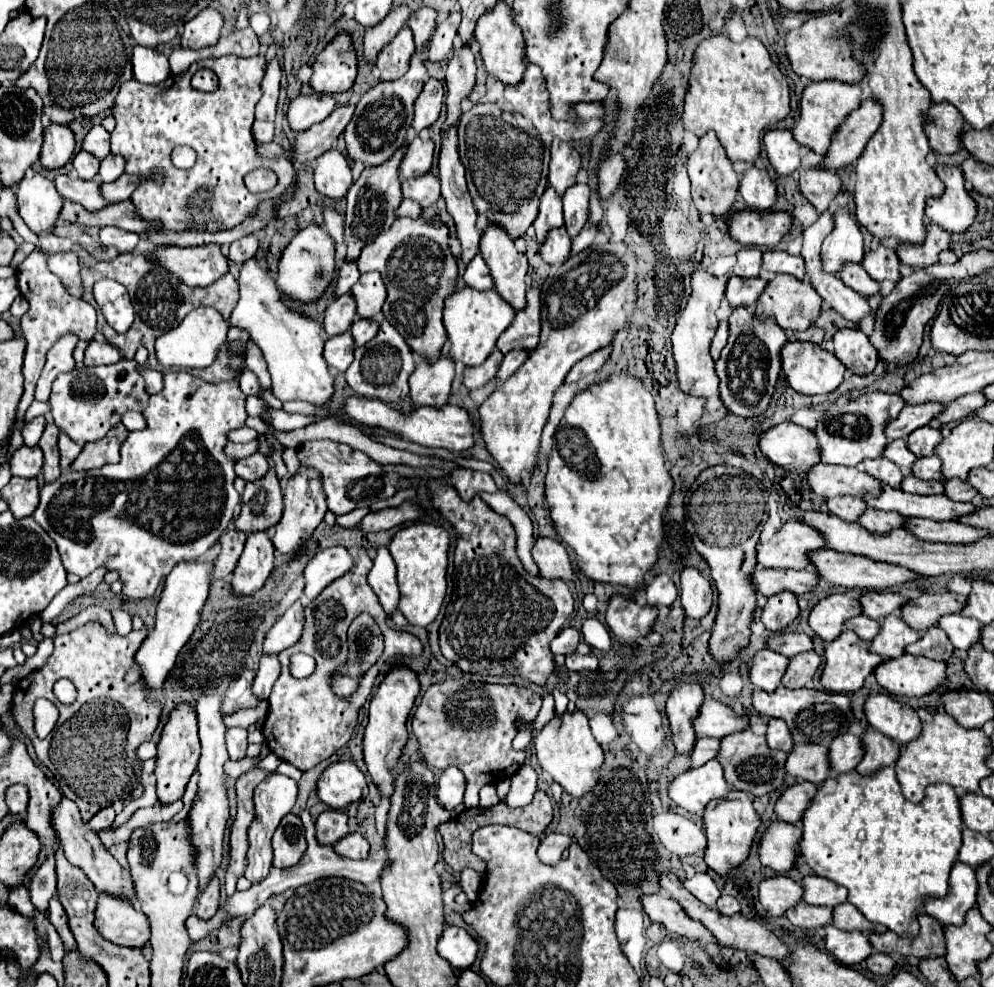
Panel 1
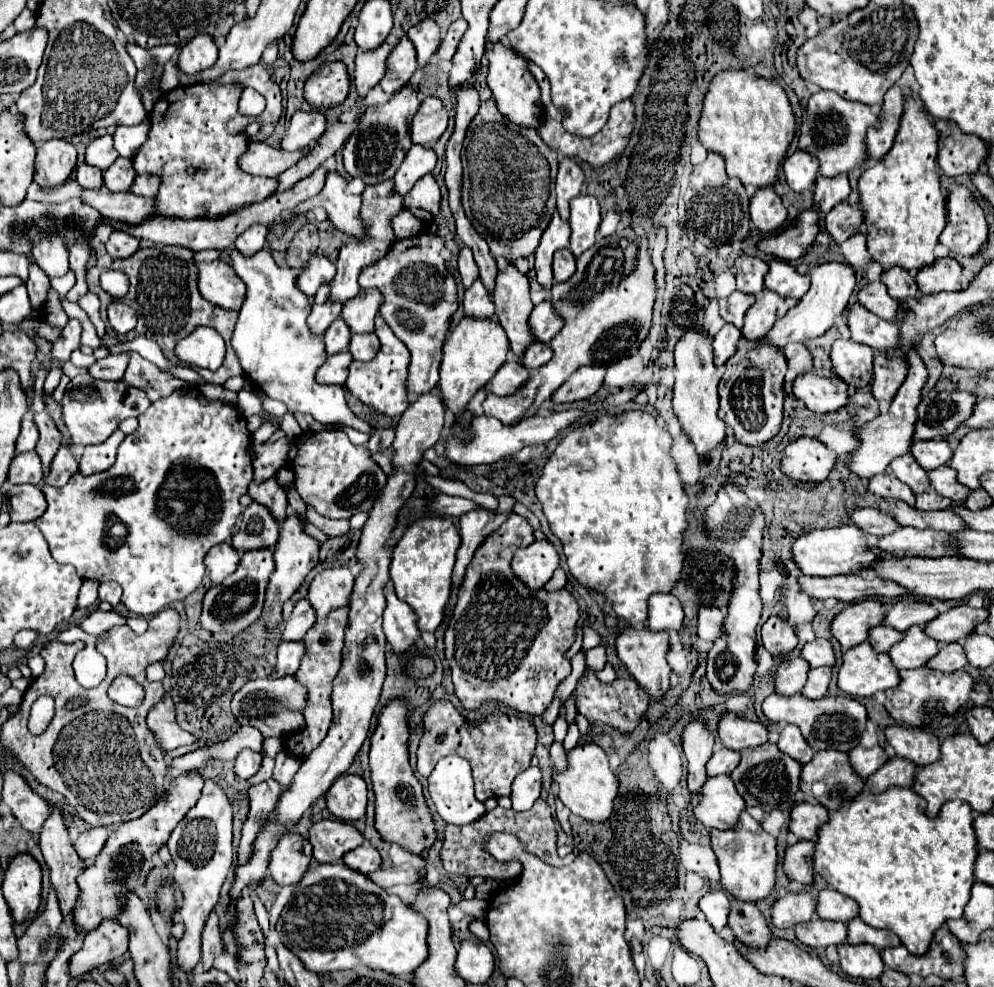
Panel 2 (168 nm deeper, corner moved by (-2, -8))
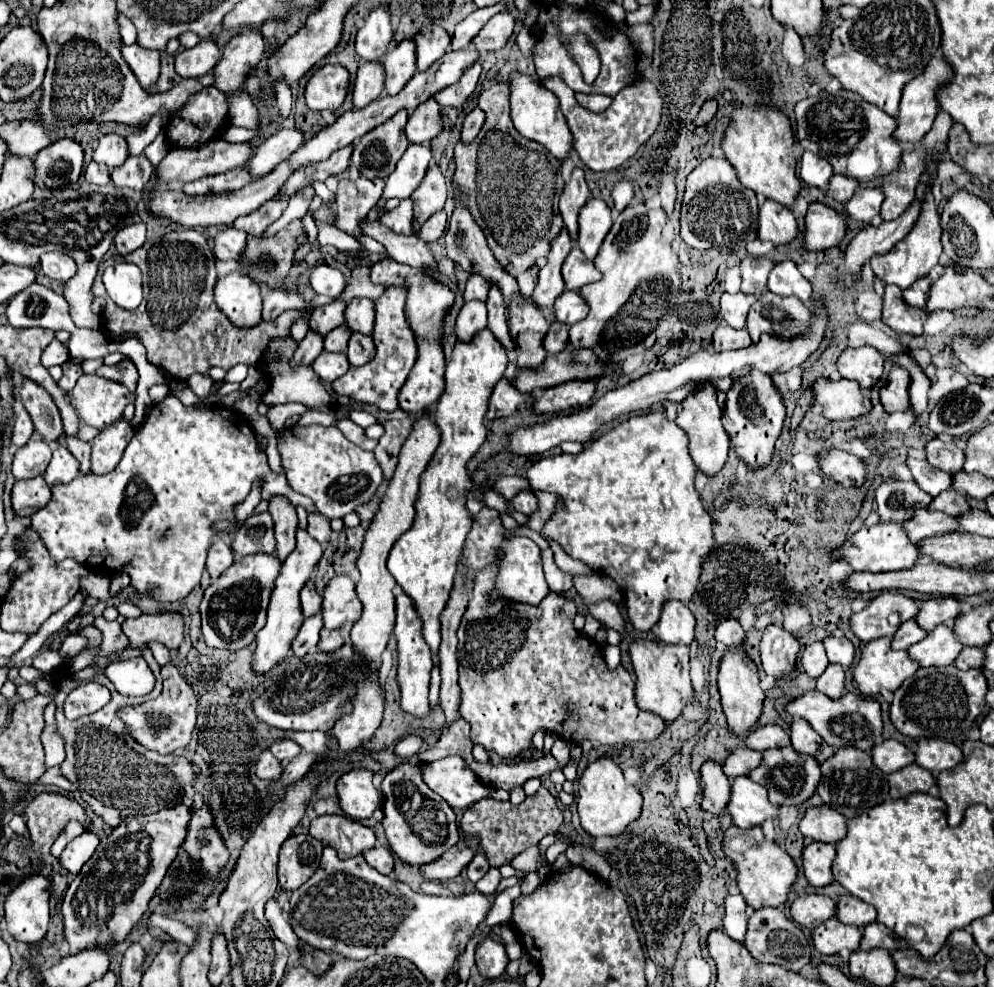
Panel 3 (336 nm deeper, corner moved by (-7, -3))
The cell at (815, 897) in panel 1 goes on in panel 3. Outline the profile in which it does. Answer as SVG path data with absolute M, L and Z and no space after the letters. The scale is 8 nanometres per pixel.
M846 895L838 901L838 909L836 909L836 917L846 923L846 925L856 925L856 927L864 927L876 921L876 911L872 909L872 905L860 901L858 897Z

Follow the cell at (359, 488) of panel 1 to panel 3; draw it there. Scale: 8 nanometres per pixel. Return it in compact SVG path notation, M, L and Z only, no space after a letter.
M292 425L278 435L278 451L282 457L282 469L294 491L310 497L316 509L328 517L344 517L354 511L356 505L366 503L382 483L382 469L372 451L364 451L350 443L340 429L322 425Z

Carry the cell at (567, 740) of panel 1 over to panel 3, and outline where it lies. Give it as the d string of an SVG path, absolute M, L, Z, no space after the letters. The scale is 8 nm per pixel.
M604 757L586 767L578 781L578 813L580 813L580 823L582 829L592 835L592 837L616 837L626 831L626 827L640 817L640 807L642 807L642 795L640 791L626 783L620 767Z

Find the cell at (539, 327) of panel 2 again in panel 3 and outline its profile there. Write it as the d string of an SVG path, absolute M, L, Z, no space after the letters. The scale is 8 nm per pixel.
M564 291L556 303L556 319L566 323L566 325L574 325L576 321L582 321L588 313L588 305L584 301L584 297L580 293L572 293L572 291Z

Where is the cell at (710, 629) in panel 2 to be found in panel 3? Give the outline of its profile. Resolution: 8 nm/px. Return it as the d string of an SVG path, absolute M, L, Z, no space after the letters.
M726 619L716 627L716 641L724 643L726 647L738 647L746 641L746 633L736 619Z

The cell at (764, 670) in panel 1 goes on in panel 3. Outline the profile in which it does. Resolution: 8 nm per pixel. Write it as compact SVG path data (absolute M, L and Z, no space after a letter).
M820 641L808 645L806 651L802 653L802 667L810 677L820 677L828 665L830 665L830 661L828 661L824 645Z

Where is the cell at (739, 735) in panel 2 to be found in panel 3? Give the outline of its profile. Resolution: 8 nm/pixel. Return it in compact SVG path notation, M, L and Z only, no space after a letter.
M764 725L754 729L746 737L746 745L754 751L766 751L766 749L778 749L778 747L788 747L790 737L780 725Z

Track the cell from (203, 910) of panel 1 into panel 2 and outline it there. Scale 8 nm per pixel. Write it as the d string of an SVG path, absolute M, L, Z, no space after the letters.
M213 910L213 914L209 914L205 930L203 930L203 970L209 970L213 960L223 952L223 940L221 940L221 932L219 932L219 918L217 912Z

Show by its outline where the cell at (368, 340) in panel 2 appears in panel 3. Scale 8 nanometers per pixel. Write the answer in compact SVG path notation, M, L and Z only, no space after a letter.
M352 333L350 341L348 341L348 361L350 367L362 367L366 363L370 363L374 359L374 341L370 339L370 335L362 335L362 333Z

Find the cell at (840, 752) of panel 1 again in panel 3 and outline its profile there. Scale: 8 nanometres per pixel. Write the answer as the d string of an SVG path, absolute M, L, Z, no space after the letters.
M886 739L884 743L874 745L872 759L874 759L874 765L878 769L882 769L886 775L894 773L894 771L900 771L902 767L916 761L914 751L910 751L906 745L902 745L896 739Z

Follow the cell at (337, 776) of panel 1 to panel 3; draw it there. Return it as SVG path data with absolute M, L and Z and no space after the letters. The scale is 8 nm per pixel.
M352 769L344 773L338 783L338 797L340 797L340 807L342 811L352 817L352 819L368 819L372 813L380 807L382 795L380 791L372 785L374 771L372 769Z

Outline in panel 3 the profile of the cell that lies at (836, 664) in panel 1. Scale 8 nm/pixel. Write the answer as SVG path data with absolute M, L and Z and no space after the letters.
M880 637L864 645L862 657L854 667L854 681L862 695L876 697L882 689L896 691L918 667L918 661L910 659L906 651L890 649L890 639Z

